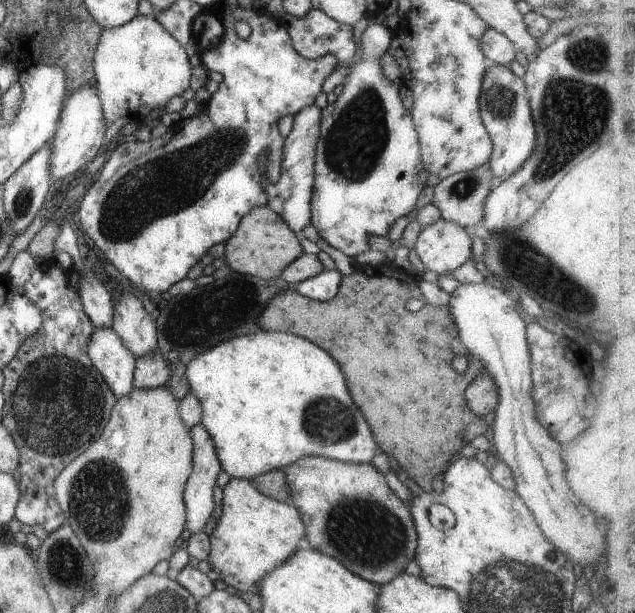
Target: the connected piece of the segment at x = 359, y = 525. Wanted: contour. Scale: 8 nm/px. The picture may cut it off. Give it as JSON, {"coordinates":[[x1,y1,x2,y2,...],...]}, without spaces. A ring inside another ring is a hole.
{"coordinates":[[311,455,297,459,295,462,292,462,291,465,287,465,283,470,285,473,286,485,288,486,288,504,293,505,300,514,300,519,305,525,304,538,310,544,311,548,336,558,345,568,353,572,353,574,364,578,369,583,375,583,377,586,382,586,392,578,395,578,399,573,403,573,405,565,414,559,417,535,407,505,389,489,389,486,385,483,384,474,377,472,377,469,373,465,369,463,334,461,325,457]]}

